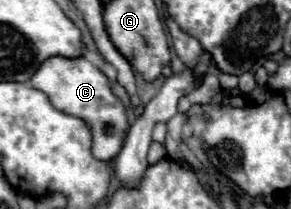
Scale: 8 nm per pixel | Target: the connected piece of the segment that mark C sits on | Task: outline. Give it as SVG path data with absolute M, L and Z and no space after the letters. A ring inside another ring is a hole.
M60 56L48 58L32 76L30 84L42 90L50 98L56 110L66 112L70 116L78 116L86 124L90 124L92 138L94 138L92 152L98 160L112 160L120 152L128 130L128 110L124 102L112 92L110 80L86 58L76 58L76 60L68 60Z

